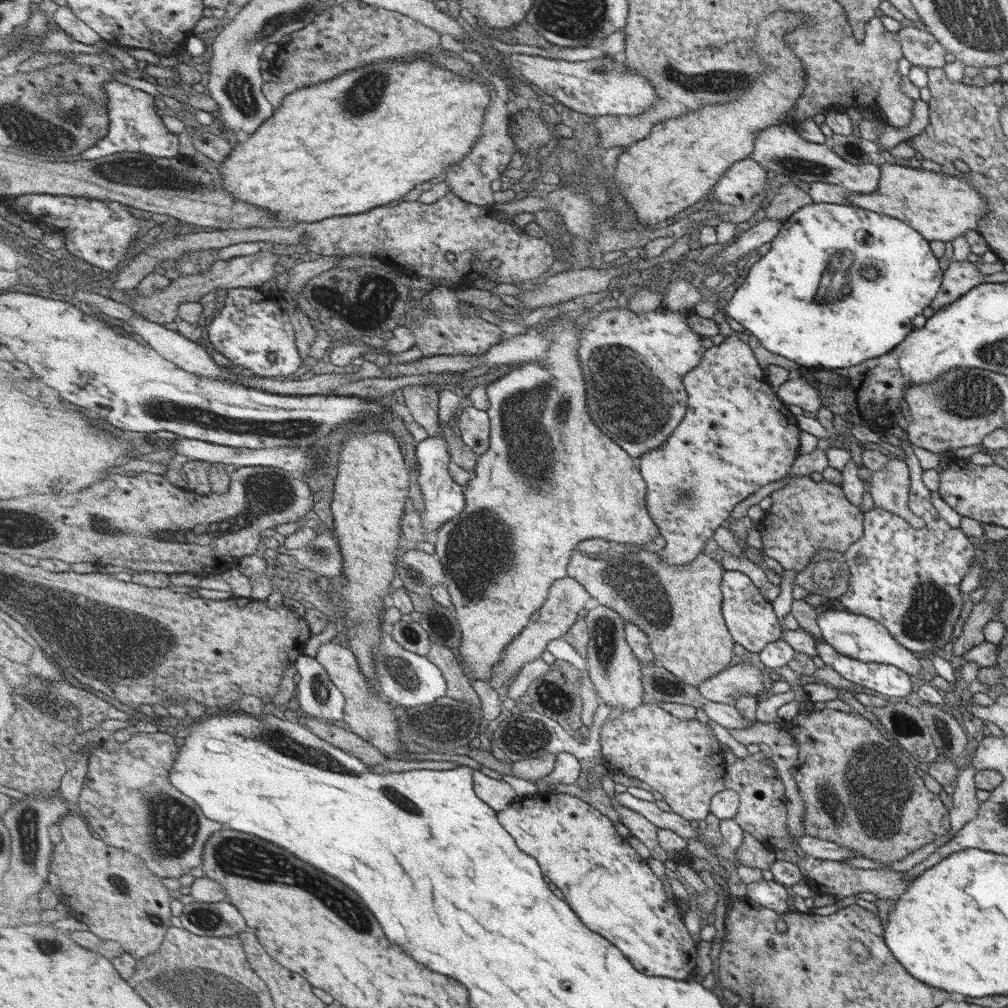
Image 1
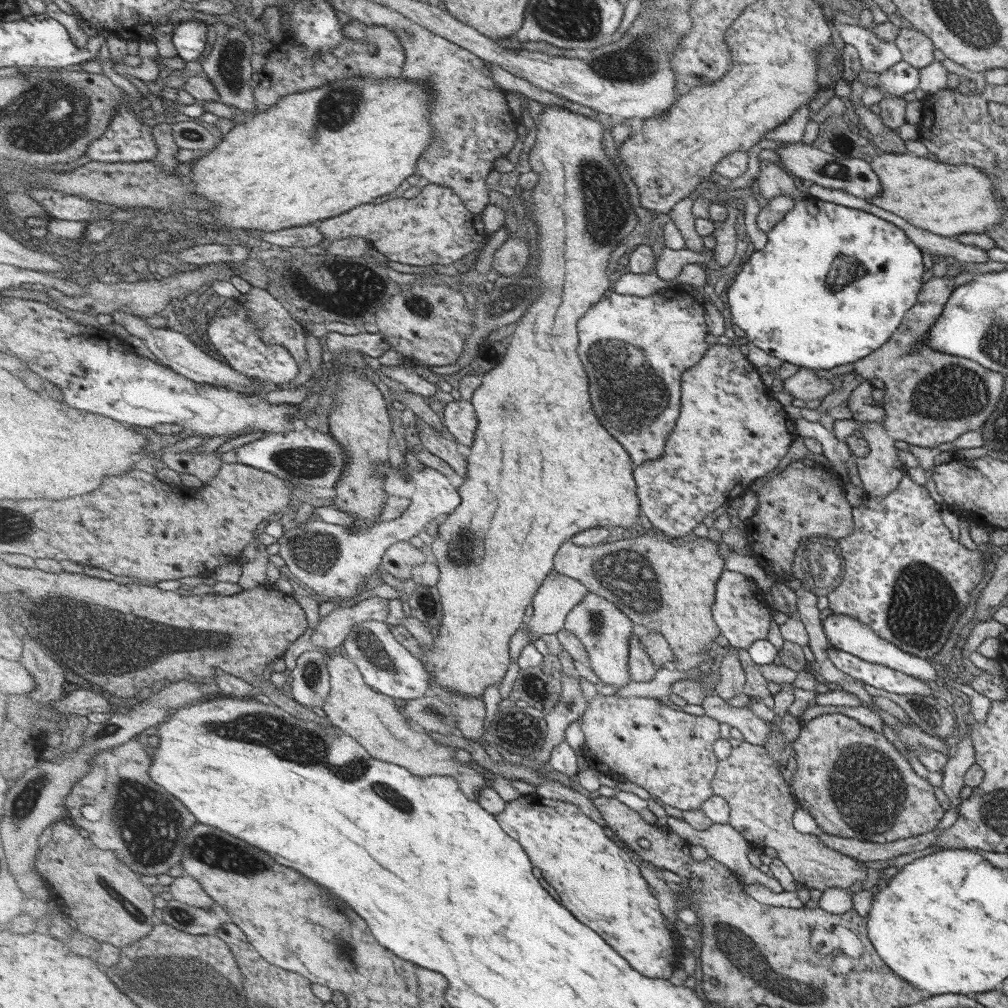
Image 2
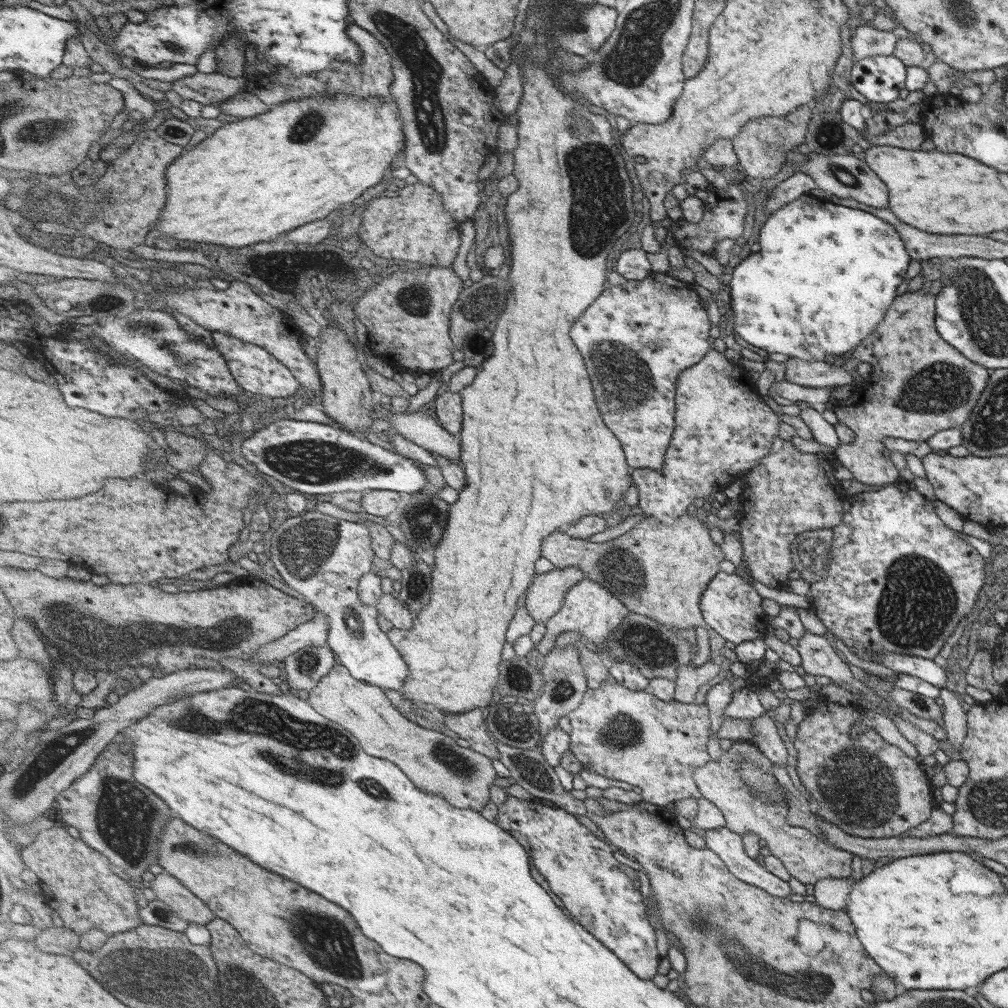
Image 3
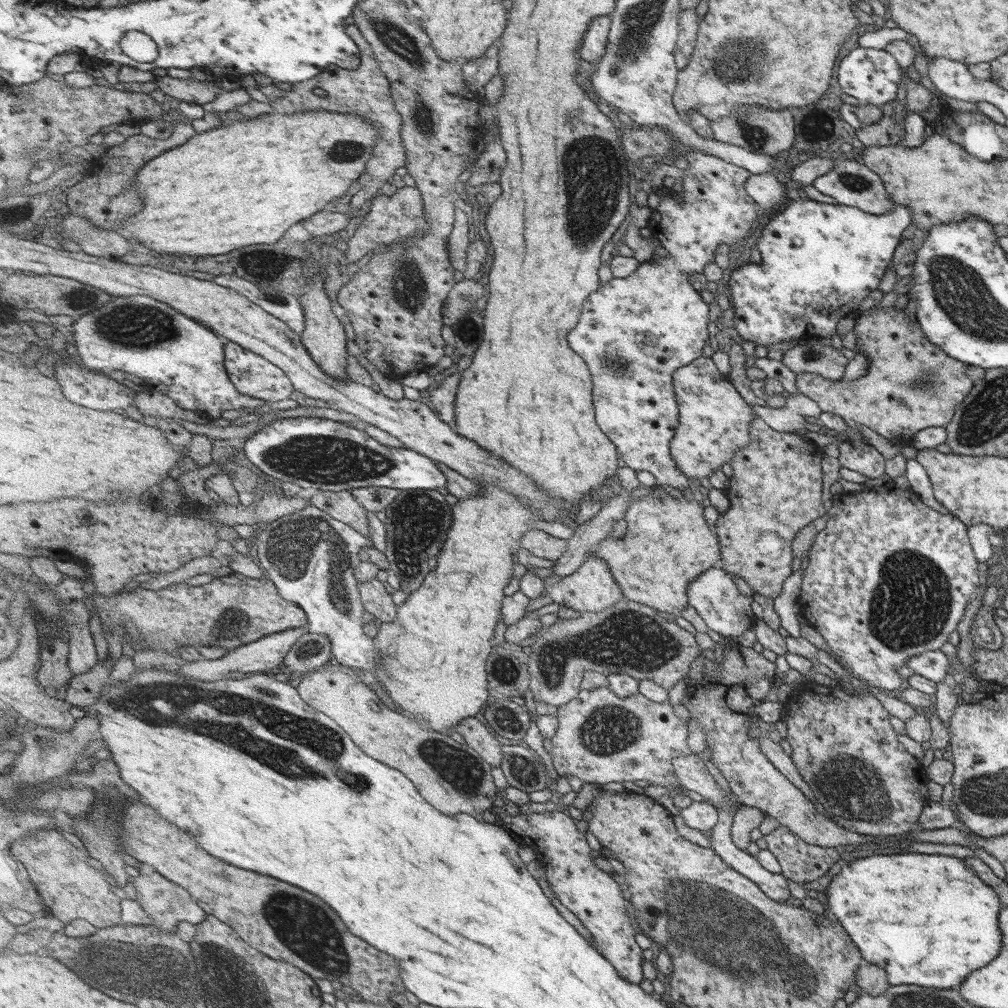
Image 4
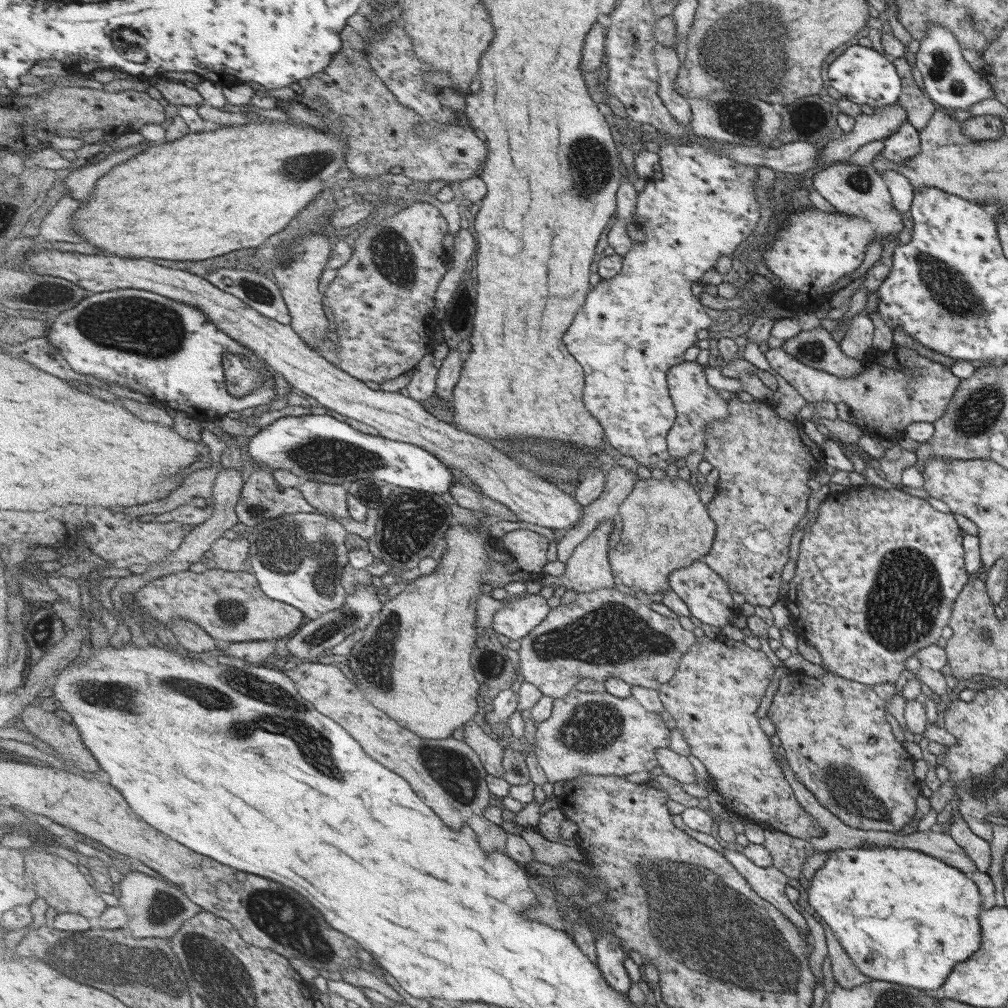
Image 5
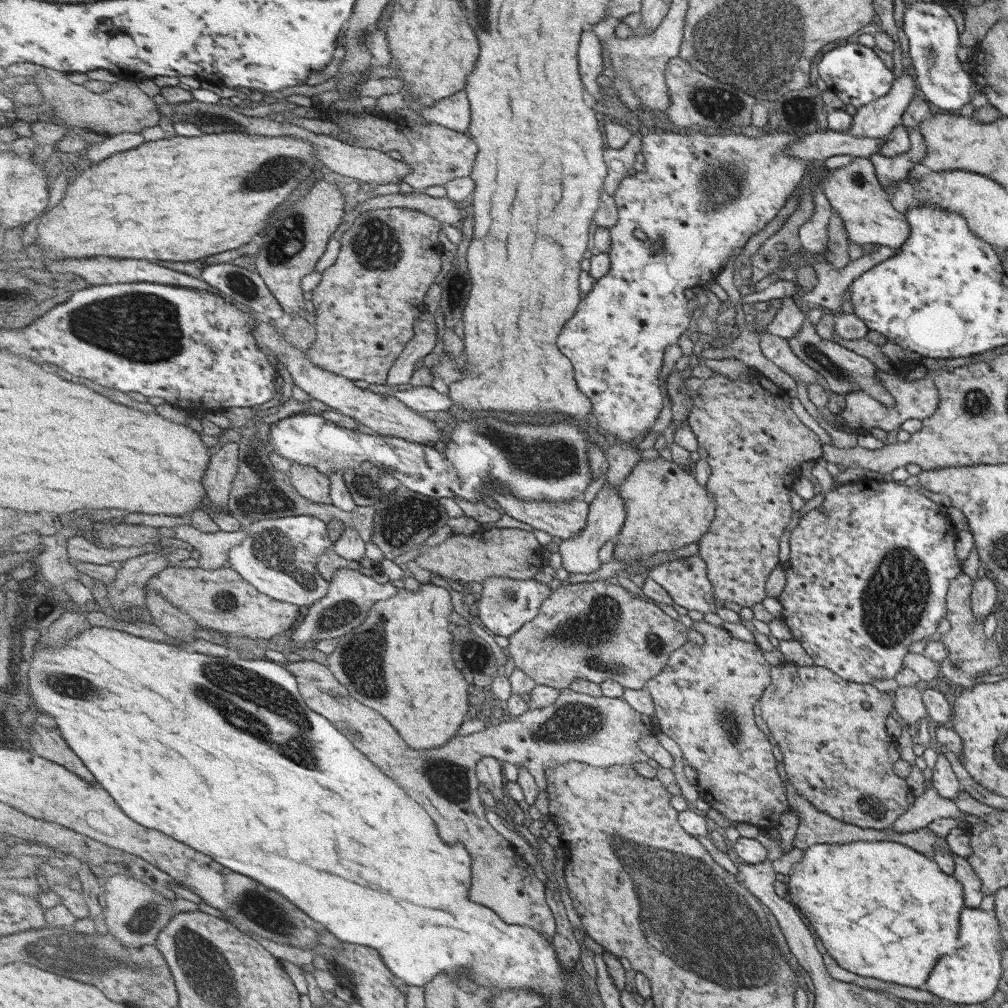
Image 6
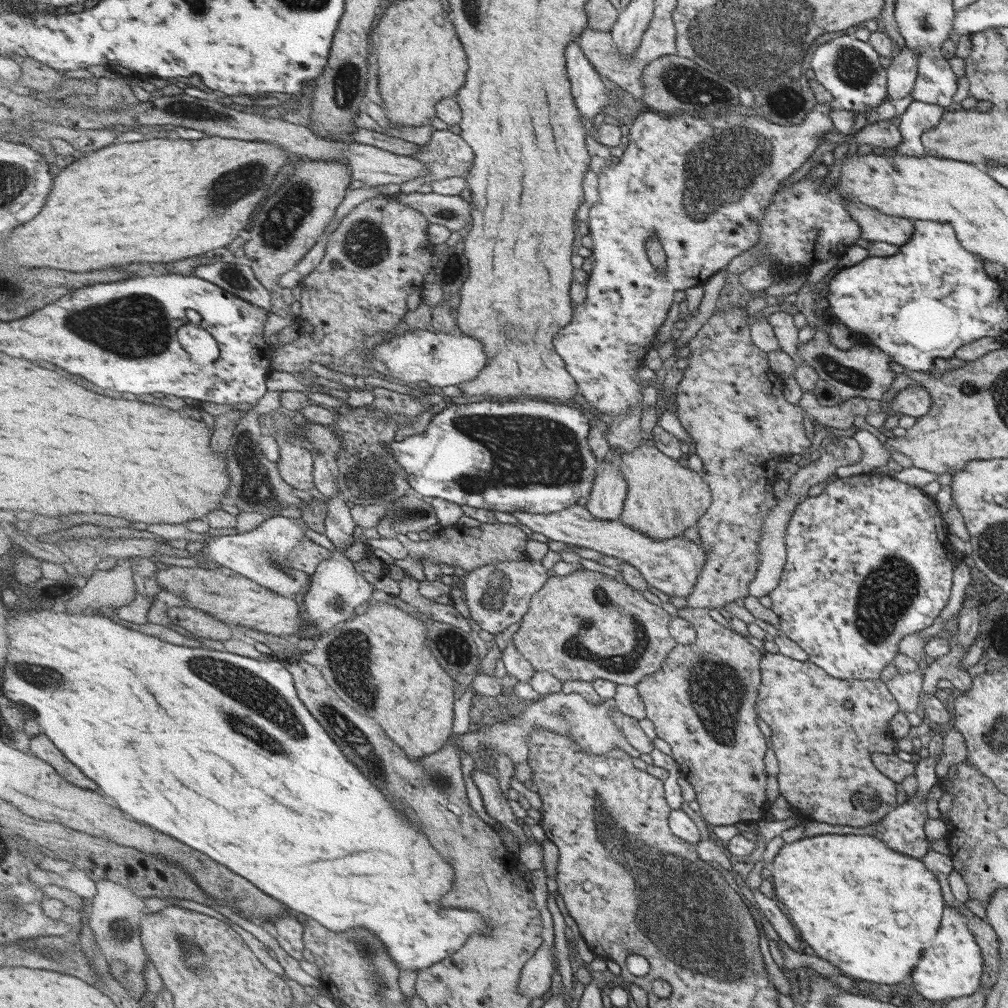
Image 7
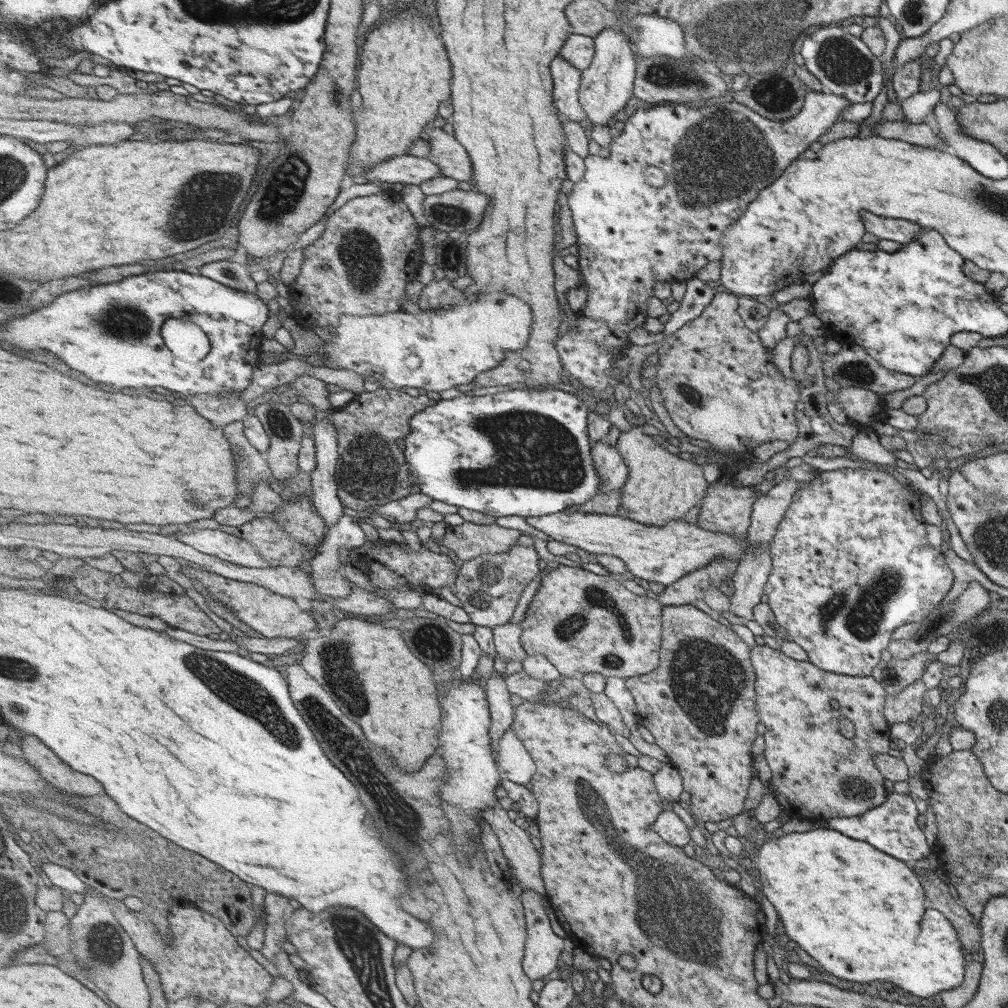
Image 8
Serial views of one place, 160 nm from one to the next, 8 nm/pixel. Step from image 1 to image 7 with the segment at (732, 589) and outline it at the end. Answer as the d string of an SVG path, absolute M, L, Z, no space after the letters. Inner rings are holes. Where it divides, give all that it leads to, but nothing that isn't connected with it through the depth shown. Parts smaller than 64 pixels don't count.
M573 505L561 512L547 514L517 511L512 516L516 517L519 523L545 535L549 540L591 548L601 554L626 561L640 571L649 586L657 588L667 596L688 598L696 586L703 562L707 560L707 550L704 550L698 541L688 541L683 536L656 540L620 520L598 518L587 506Z

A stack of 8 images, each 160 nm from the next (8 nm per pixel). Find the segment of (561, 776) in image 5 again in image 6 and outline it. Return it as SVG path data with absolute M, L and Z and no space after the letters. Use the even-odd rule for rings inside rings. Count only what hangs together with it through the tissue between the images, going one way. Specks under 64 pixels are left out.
M301 660L295 664L286 664L286 668L297 678L298 687L307 706L325 718L329 718L339 730L345 730L345 734L349 734L349 740L363 754L367 754L369 760L373 760L377 766L381 766L381 770L385 770L385 774L389 774L391 778L397 778L397 782L401 782L401 786L405 786L405 790L409 790L409 796L417 798L417 802L421 802L421 806L425 806L425 810L429 810L429 814L435 818L445 842L449 842L449 844L465 842L465 846L473 854L475 862L473 864L471 898L475 902L481 902L481 904L497 910L497 914L501 914L501 918L505 918L505 922L533 927L548 939L553 939L557 934L557 919L551 906L548 905L545 884L533 884L533 886L523 884L523 880L527 876L533 882L533 870L521 868L519 860L523 860L523 856L518 853L509 839L505 840L505 837L489 824L489 818L485 818L485 811L490 808L483 804L483 800L479 796L477 785L481 782L477 781L478 762L489 757L516 764L518 767L523 766L535 778L539 790L547 791L546 770L566 762L574 760L603 768L646 762L648 758L641 751L639 743L641 737L653 732L654 725L651 718L635 710L623 697L609 698L605 695L593 697L589 694L566 690L561 692L554 705L547 708L536 708L535 710L529 708L513 721L486 726L482 731L474 732L471 735L457 735L448 742L448 745L439 748L439 750L413 750L413 748L409 748L409 744L403 740L403 736L393 728L393 724L389 720L385 720L377 710L371 710L369 706L355 700L351 696L351 692L347 690L347 686L343 686L337 680L328 666L311 660Z

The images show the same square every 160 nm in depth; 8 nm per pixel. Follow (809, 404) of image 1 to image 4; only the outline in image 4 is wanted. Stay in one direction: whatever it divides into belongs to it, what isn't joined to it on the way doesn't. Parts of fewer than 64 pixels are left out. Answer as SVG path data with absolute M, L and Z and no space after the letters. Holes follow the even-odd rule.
M813 337L799 343L782 353L782 363L791 372L808 372L831 381L840 380L848 362L838 347L829 347L825 340Z

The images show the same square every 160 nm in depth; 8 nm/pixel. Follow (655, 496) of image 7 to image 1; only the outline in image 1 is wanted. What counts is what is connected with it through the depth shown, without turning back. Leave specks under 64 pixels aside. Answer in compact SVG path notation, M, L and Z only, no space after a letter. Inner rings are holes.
M640 547L637 553L626 553L613 560L603 555L603 559L588 558L577 549L568 566L568 576L578 580L600 605L613 608L623 619L639 626L647 636L656 664L665 668L683 684L697 687L699 683L727 669L733 654L733 640L721 618L720 582L723 568L711 558L699 553L687 565L663 562L655 552Z

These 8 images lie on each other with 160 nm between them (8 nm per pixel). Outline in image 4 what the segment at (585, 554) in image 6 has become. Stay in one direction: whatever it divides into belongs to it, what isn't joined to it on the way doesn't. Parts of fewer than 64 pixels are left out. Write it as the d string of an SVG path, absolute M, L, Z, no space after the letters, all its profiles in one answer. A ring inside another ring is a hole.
M589 554L588 560L582 567L571 574L571 576L556 576L552 580L545 579L544 593L547 594L553 603L560 607L571 608L576 612L597 612L617 606L625 598L619 583L611 572L609 563L596 555Z

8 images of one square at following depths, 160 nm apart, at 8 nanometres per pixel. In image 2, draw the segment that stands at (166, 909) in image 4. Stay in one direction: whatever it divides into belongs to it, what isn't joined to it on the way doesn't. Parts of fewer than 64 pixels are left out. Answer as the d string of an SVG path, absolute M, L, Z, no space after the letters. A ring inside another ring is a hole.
M187 874L175 878L166 889L176 901L205 910L217 907L217 903L207 894L205 887Z

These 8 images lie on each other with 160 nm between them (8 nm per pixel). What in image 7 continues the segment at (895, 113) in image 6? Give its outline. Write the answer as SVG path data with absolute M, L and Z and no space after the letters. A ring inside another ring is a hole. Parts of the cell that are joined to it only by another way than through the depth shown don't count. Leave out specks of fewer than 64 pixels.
M906 46L901 48L897 55L885 69L886 72L886 98L895 100L910 94L916 77L916 54Z

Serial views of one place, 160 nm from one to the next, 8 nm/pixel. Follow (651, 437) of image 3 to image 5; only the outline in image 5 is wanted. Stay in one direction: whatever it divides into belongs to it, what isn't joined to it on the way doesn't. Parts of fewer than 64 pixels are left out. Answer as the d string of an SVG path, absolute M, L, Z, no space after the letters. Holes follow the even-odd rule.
M665 142L665 146L661 146L661 150L657 151L658 164L661 169L661 178L654 179L646 177L645 187L638 194L636 222L635 225L639 228L647 238L643 243L635 243L632 241L631 249L624 255L623 269L617 277L605 279L601 281L593 292L588 294L585 306L581 307L577 313L576 320L573 321L573 326L569 328L569 334L565 336L565 344L569 346L569 352L583 364L585 372L587 372L587 386L585 386L585 404L589 411L597 417L597 420L604 426L604 431L610 444L618 450L621 455L631 456L636 462L645 468L659 468L665 470L667 462L673 460L673 457L668 453L667 434L675 420L675 412L671 400L669 400L668 386L665 384L665 374L667 368L681 364L683 360L683 352L687 348L691 348L695 344L695 332L701 328L707 328L711 324L711 318L703 310L701 304L689 304L689 300L693 300L689 286L695 281L699 281L703 272L715 266L715 260L721 254L729 255L733 252L733 248L753 230L753 226L759 220L759 206L757 206L758 196L756 190L753 189L753 180L757 180L755 167L741 165L733 162L731 159L725 158L723 155L717 155L717 151L709 149L709 147L701 146L701 143L693 142Z

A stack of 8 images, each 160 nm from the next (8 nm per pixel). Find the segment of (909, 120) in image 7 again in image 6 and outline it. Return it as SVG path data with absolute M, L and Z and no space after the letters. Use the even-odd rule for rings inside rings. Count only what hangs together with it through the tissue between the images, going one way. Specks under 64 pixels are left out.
M919 126L906 128L909 151L897 157L885 157L874 153L869 161L881 188L889 187L891 182L898 182L908 176L908 172L918 167L918 162L925 156L925 142L919 135Z

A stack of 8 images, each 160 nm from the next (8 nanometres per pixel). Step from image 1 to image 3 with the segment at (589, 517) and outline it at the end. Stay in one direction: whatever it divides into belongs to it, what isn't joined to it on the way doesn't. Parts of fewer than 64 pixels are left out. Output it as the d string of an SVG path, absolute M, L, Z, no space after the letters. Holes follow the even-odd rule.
M532 44L527 45L531 48L529 58L527 58L527 66L525 76L527 81L523 83L523 95L521 96L516 116L517 122L517 148L512 153L514 155L514 170L512 175L519 179L519 189L513 195L505 197L504 210L505 216L508 216L508 236L513 237L513 272L511 272L511 280L515 284L515 290L509 296L509 304L507 304L507 314L503 312L503 316L498 318L495 322L497 328L495 332L495 354L489 356L478 367L477 375L475 376L471 385L463 388L459 395L463 401L463 416L464 425L461 436L462 441L462 458L461 464L465 469L465 479L467 486L463 490L459 490L459 500L455 504L449 504L449 518L447 519L447 526L443 532L443 538L432 549L432 554L435 555L435 565L432 572L432 597L431 603L424 608L421 613L415 618L415 628L413 630L401 630L399 634L405 634L407 640L415 640L415 646L397 646L397 648L411 648L411 650L403 650L401 654L405 656L405 660L409 666L409 679L405 681L405 688L403 693L407 692L413 702L432 710L437 716L441 714L451 713L466 713L483 706L490 706L493 700L493 690L497 689L499 678L501 677L500 670L503 665L503 646L507 642L507 632L509 625L515 619L517 613L517 604L523 594L528 592L532 584L536 580L537 574L537 560L541 558L544 552L544 540L551 536L561 526L573 525L585 516L599 514L606 516L615 510L615 506L623 500L625 492L634 484L632 473L633 468L628 463L624 446L617 435L608 427L603 420L603 414L595 402L595 394L593 394L593 384L589 378L589 372L585 368L584 355L576 345L576 342L571 340L571 328L583 316L584 312L605 292L605 284L608 283L607 258L609 252L615 248L617 240L635 226L637 222L637 212L633 206L633 184L629 178L629 172L625 168L625 161L627 160L621 144L618 141L617 133L613 133L613 126L607 122L605 115L593 114L589 110L589 104L576 97L569 98L567 94L563 94L557 86L555 80L547 74L547 70L537 68L533 64L545 64L547 62L547 46L535 46L532 49Z

